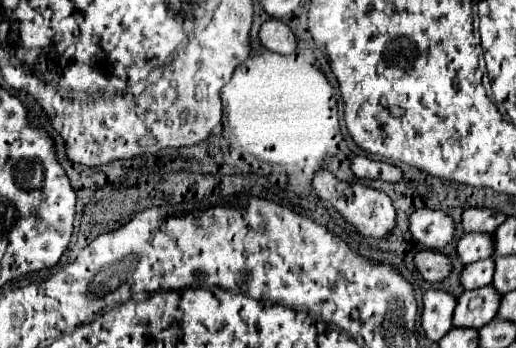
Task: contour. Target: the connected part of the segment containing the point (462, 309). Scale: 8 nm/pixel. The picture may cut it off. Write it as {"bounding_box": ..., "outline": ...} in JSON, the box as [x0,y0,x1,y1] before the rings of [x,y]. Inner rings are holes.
{"bounding_box":[452,285,500,329],"outline":[[[490,285],[474,289],[474,291],[464,291],[458,297],[458,305],[454,309],[452,325],[454,327],[464,327],[464,329],[480,329],[494,319],[496,311],[498,311],[498,303],[500,303],[500,295]],[[472,297],[482,297],[482,305],[474,311],[468,309],[468,301]]]}

